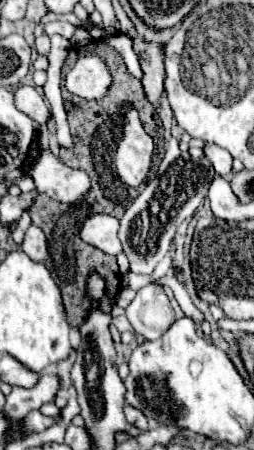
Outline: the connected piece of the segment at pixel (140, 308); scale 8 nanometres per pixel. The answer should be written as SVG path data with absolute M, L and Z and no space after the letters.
M147 284L141 290L137 290L133 302L127 306L127 320L131 322L133 330L137 334L141 334L145 340L157 340L159 336L163 336L169 330L169 326L175 322L175 312L169 304L169 298L167 298L163 286L161 284Z

